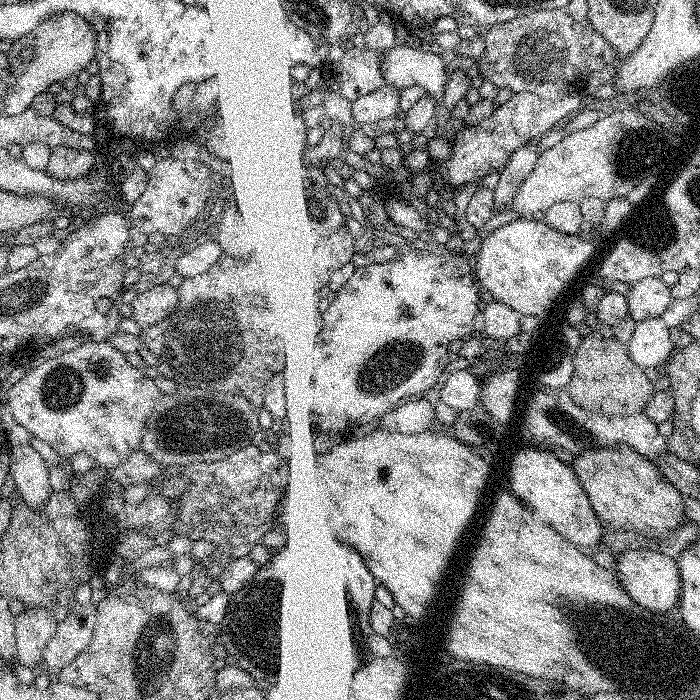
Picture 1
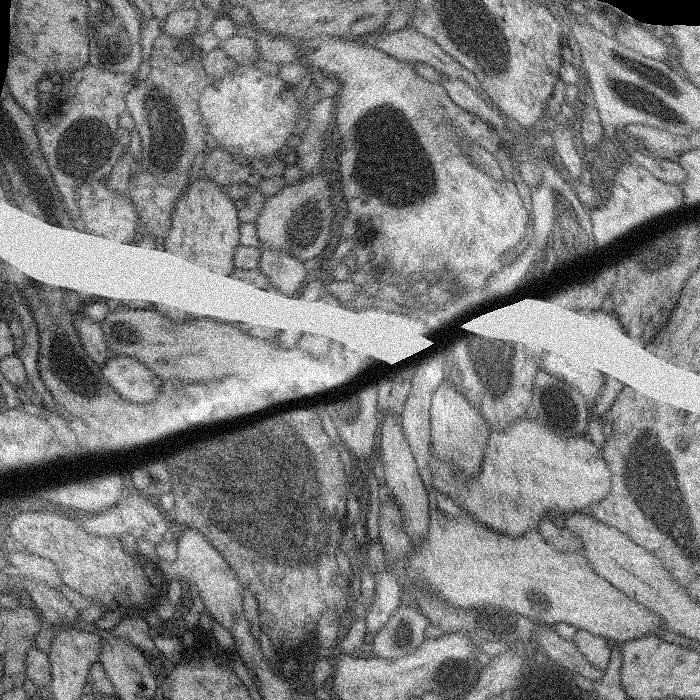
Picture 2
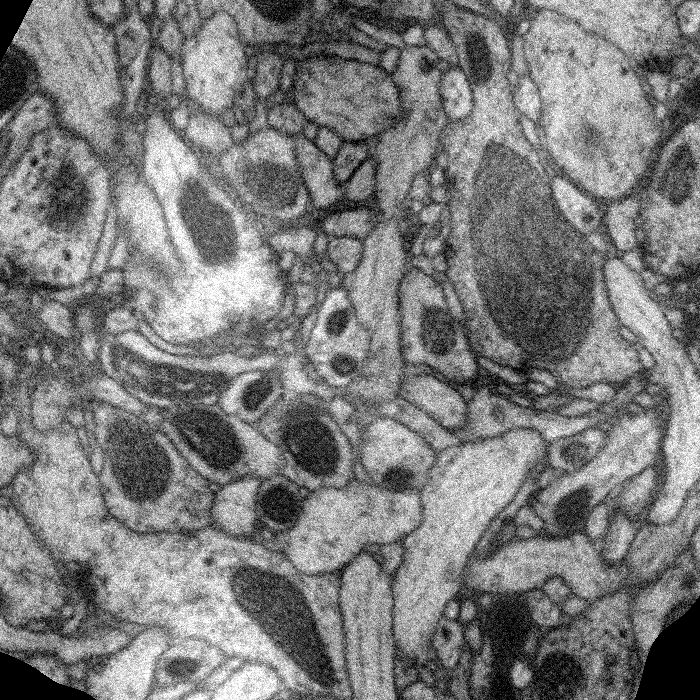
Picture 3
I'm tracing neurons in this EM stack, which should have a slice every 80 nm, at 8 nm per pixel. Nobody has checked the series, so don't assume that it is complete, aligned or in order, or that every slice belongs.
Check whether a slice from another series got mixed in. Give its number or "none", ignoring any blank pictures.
1

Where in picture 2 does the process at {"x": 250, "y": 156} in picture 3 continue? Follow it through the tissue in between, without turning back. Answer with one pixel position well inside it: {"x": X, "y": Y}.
{"x": 297, "y": 219}

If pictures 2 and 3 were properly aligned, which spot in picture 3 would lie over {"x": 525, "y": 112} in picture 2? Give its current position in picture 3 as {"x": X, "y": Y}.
{"x": 75, "y": 278}

